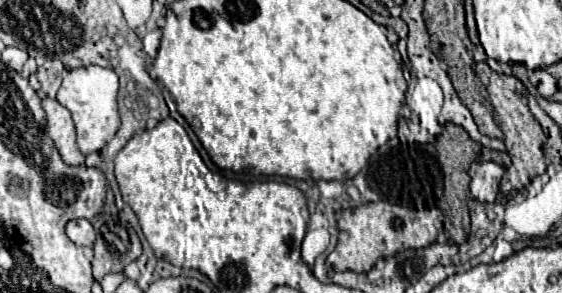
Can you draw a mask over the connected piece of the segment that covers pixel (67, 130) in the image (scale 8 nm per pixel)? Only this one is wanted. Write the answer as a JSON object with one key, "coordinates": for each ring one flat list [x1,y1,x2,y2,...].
{"coordinates":[[51,98,41,100,41,106,47,114,47,132,53,138,61,158,71,166,83,164,85,156,75,144,75,124,71,120,71,112,67,112,67,108,63,108,57,100]]}

